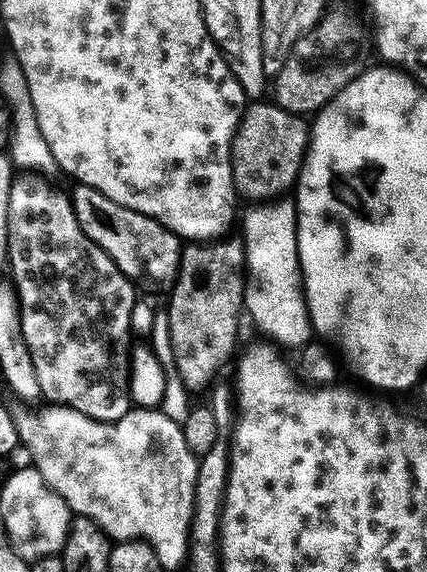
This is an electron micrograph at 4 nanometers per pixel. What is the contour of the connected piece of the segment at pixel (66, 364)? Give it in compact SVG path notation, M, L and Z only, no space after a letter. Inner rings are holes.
M43 243L39 245L39 259L31 261L31 247L29 247L29 285L31 289L25 295L39 293L39 297L45 299L19 299L19 323L23 332L23 341L29 347L29 355L33 359L33 367L37 371L37 383L44 402L76 409L95 421L116 421L121 419L133 408L133 402L129 396L129 341L123 337L115 337L115 323L107 309L107 299L99 299L99 287L111 287L111 285L99 285L99 277L93 275L93 271L101 273L101 279L117 281L117 295L119 299L137 299L137 289L130 279L109 259L109 255L103 257L103 265L97 263L97 269L87 261L83 263L83 251L99 257L101 247L97 243L79 245L71 243Z

